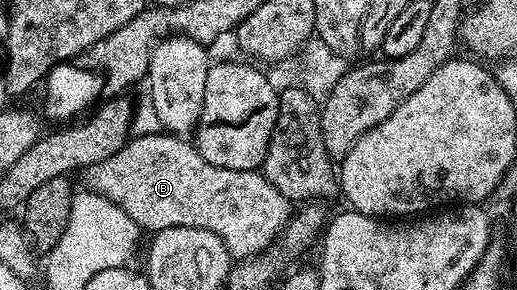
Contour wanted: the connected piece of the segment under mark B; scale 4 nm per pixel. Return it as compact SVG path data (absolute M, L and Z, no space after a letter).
M167 132L158 134L143 134L133 137L125 144L121 150L114 152L114 156L110 156L106 160L102 160L98 164L87 167L83 171L82 177L88 181L87 189L93 194L100 194L103 198L109 198L114 204L118 204L118 208L122 208L122 212L126 212L126 216L130 216L130 220L134 220L134 224L139 226L141 231L155 232L165 230L166 228L206 228L210 232L214 232L226 244L226 248L231 252L233 259L241 260L254 257L256 254L262 253L264 250L271 248L276 242L287 225L289 219L294 214L293 203L286 196L282 196L282 192L278 192L278 188L274 188L274 184L270 184L270 180L266 180L260 170L231 170L230 168L218 168L214 164L210 164L196 151L195 145L191 141L185 140L183 137Z

